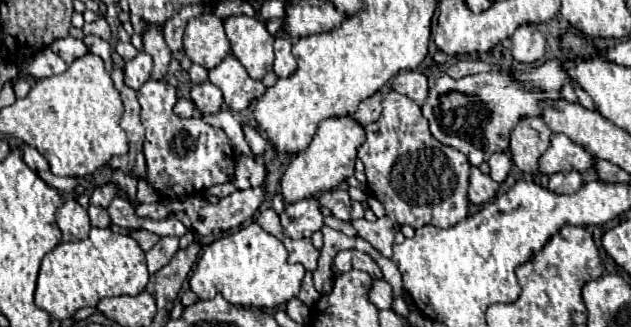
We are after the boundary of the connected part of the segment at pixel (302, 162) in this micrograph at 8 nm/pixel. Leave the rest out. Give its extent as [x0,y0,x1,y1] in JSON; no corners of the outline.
[280,116,364,204]

